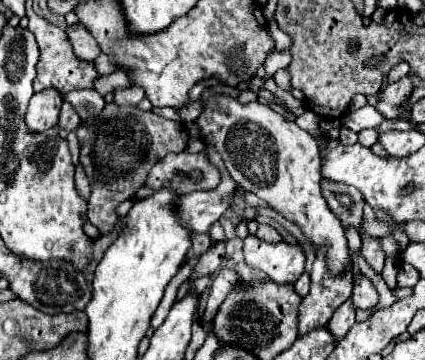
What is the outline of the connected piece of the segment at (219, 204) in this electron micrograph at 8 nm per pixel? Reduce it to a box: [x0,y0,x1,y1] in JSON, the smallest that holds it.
[179,146,237,232]

